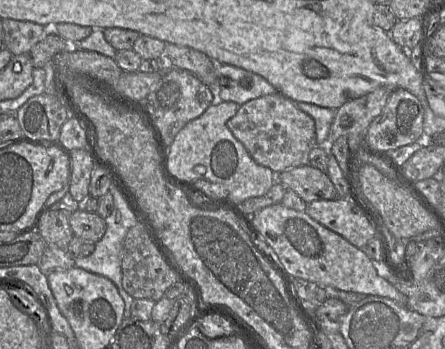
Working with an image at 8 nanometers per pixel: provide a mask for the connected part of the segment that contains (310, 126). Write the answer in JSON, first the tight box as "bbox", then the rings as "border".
{"bbox":[227,93,317,175],"border":[[[280,93],[240,105],[237,113],[228,120],[227,127],[257,164],[270,169],[276,175],[308,165],[309,152],[317,146],[314,120]]]}

